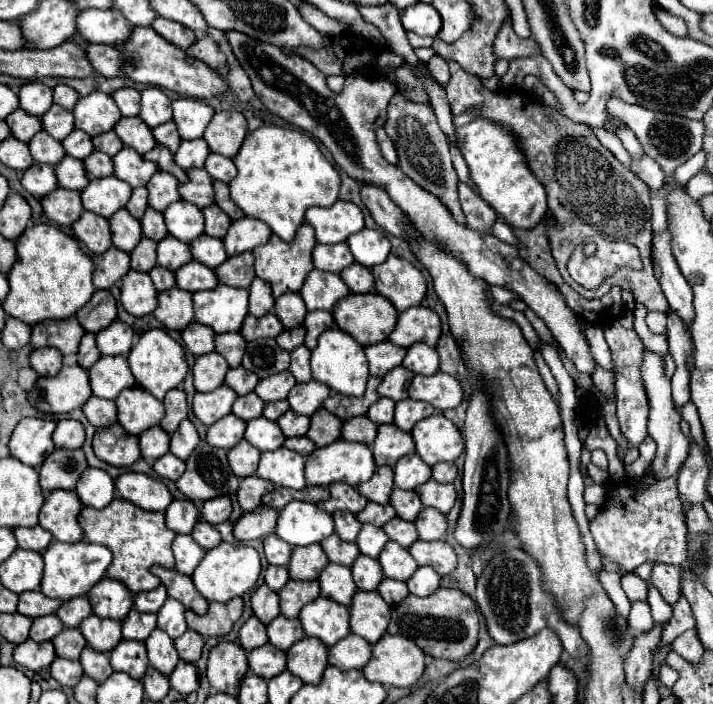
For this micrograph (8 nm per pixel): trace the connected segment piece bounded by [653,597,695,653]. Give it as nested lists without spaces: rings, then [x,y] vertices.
[[[685,597],[679,599],[679,603],[673,605],[673,615],[669,621],[661,623],[661,641],[653,653],[659,653],[663,647],[671,645],[677,635],[681,635],[687,629],[695,629],[695,617],[691,615],[691,607]]]

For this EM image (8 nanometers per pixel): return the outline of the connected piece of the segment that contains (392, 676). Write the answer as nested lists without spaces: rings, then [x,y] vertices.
[[[383,635],[373,645],[369,663],[361,669],[367,681],[385,687],[411,687],[425,669],[425,653],[407,637]]]

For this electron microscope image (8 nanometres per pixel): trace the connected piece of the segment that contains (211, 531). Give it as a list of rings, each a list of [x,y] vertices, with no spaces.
[[[197,521],[197,523],[195,523],[195,527],[193,527],[193,531],[191,531],[191,537],[193,537],[195,543],[199,543],[205,551],[209,551],[209,549],[213,549],[213,547],[217,547],[217,545],[221,543],[219,531],[217,531],[213,525],[203,523],[203,521]]]

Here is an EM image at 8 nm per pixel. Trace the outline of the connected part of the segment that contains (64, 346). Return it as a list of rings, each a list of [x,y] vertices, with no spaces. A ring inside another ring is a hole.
[[[75,317],[69,319],[49,319],[33,325],[31,331],[31,347],[55,347],[63,355],[77,353],[79,341],[85,335],[85,329]]]

